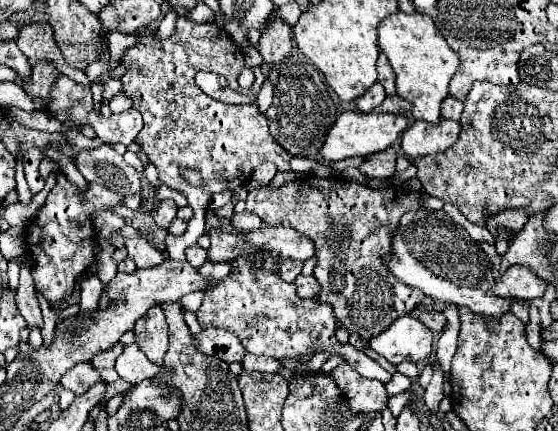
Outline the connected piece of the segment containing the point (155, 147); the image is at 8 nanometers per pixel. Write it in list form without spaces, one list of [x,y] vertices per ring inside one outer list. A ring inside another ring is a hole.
[[[179,16],[175,34],[169,40],[153,42],[151,38],[145,38],[125,52],[123,62],[129,66],[121,78],[123,92],[133,98],[133,108],[141,110],[145,122],[143,132],[137,134],[135,142],[143,146],[149,160],[157,166],[159,180],[181,192],[195,212],[181,236],[167,234],[165,238],[169,256],[177,262],[185,262],[185,248],[197,244],[199,236],[205,232],[205,210],[213,192],[223,192],[227,188],[235,190],[247,184],[253,170],[263,162],[273,162],[279,172],[289,172],[293,156],[273,140],[267,116],[259,112],[257,104],[223,104],[209,98],[195,84],[193,78],[199,70],[217,72],[229,80],[233,90],[255,100],[265,82],[261,68],[253,68],[253,86],[243,90],[237,84],[237,78],[245,68],[245,58],[241,48],[217,24],[193,24],[185,16]],[[185,168],[197,170],[203,178],[203,186],[191,186],[181,176],[181,170]]]

